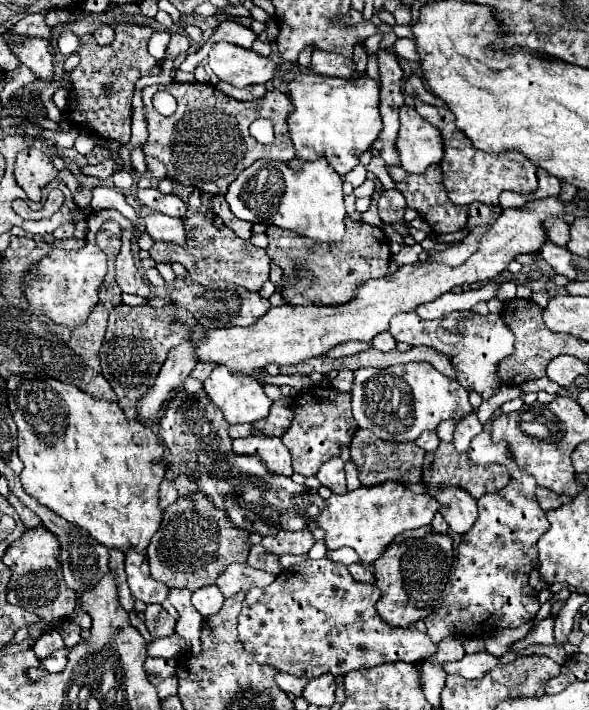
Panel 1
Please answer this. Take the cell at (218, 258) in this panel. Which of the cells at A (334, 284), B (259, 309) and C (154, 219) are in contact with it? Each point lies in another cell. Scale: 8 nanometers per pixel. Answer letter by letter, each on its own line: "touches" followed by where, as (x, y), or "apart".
A: touches (268, 254)
B: touches (229, 282)
C: touches (174, 242)

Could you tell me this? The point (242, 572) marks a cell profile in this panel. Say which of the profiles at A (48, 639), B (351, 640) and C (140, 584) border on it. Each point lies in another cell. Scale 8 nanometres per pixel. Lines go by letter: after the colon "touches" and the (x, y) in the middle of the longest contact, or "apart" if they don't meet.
A: apart
B: touches (261, 587)
C: apart

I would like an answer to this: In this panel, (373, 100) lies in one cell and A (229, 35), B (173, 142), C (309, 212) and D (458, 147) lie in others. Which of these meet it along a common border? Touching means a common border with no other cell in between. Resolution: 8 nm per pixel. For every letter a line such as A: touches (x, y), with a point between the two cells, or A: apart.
A: apart
B: touches (287, 123)
C: touches (326, 161)
D: apart

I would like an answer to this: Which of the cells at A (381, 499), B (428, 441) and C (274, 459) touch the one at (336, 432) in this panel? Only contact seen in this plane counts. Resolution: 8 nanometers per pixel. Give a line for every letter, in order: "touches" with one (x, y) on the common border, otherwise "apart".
A: apart
B: apart
C: touches (290, 454)

